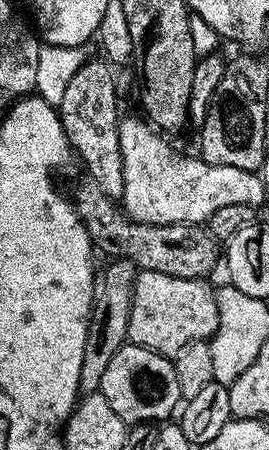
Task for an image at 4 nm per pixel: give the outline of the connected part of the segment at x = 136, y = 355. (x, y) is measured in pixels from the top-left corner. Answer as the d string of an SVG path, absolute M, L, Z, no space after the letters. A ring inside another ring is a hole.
M128 341L119 349L119 353L115 353L115 357L111 357L104 370L100 393L107 397L111 409L115 409L115 413L119 413L119 417L123 417L127 425L156 424L157 419L168 420L172 416L169 414L173 410L174 414L182 402L179 377L175 373L173 359Z

